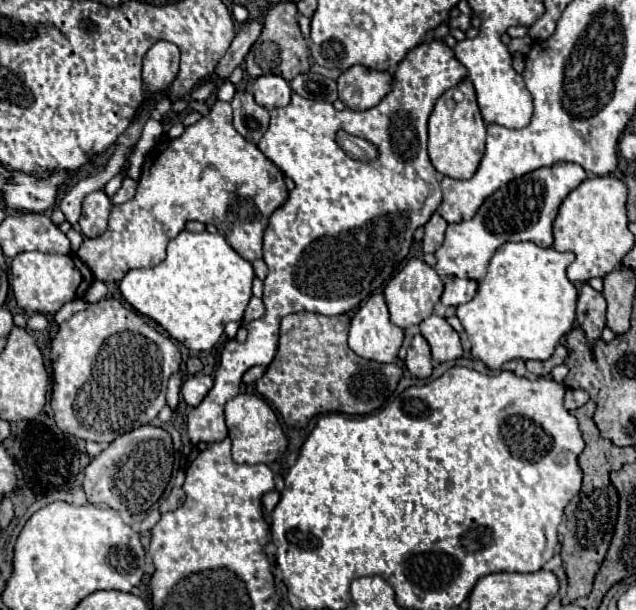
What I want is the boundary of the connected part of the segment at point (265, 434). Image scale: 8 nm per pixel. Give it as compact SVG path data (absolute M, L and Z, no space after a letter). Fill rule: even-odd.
M237 394L225 404L229 438L233 442L233 460L239 464L273 464L287 450L281 424L271 406L257 394Z

